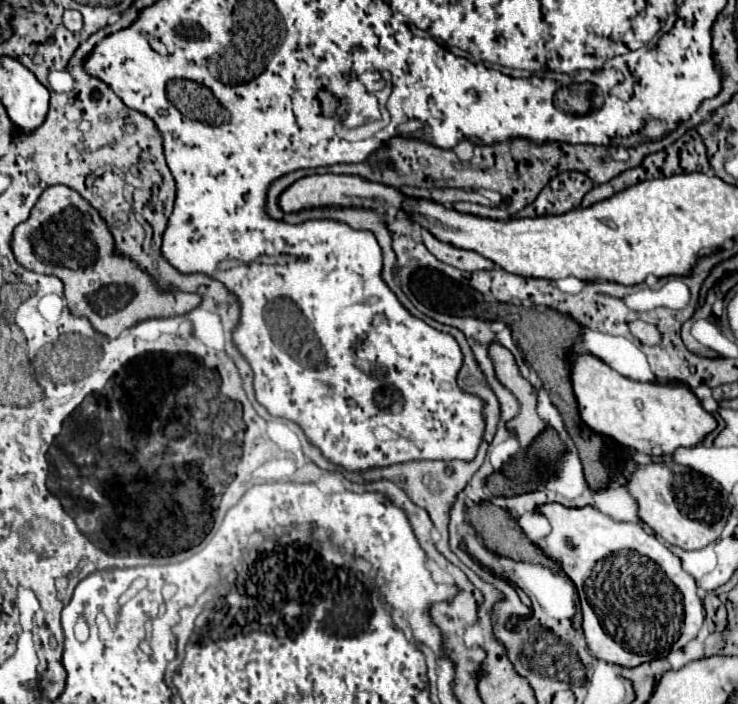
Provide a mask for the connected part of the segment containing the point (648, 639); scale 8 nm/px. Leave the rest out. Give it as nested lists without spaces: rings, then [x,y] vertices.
[[[544,503],[536,511],[552,525],[552,531],[544,537],[544,553],[558,561],[562,571],[576,585],[584,619],[582,631],[594,657],[622,667],[636,667],[640,663],[666,657],[668,649],[678,643],[684,647],[696,637],[704,621],[704,607],[696,593],[696,583],[682,569],[680,559],[672,555],[662,541],[648,535],[638,523],[620,523],[594,507]]]

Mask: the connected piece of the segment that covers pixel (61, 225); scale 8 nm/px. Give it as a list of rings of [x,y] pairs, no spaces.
[[[52,185],[40,195],[30,217],[16,225],[10,247],[24,269],[58,277],[64,283],[64,297],[72,299],[70,313],[90,319],[94,331],[108,339],[146,319],[184,315],[200,303],[192,293],[164,293],[136,263],[116,255],[112,235],[98,211],[64,185]]]

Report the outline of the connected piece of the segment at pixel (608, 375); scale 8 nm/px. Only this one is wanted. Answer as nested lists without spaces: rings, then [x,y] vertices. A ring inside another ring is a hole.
[[[588,353],[570,357],[570,381],[578,401],[582,423],[594,433],[612,437],[618,445],[626,445],[650,457],[672,455],[676,447],[690,447],[702,441],[716,427],[716,419],[706,413],[694,393],[682,383],[640,383],[614,373],[604,361]]]

